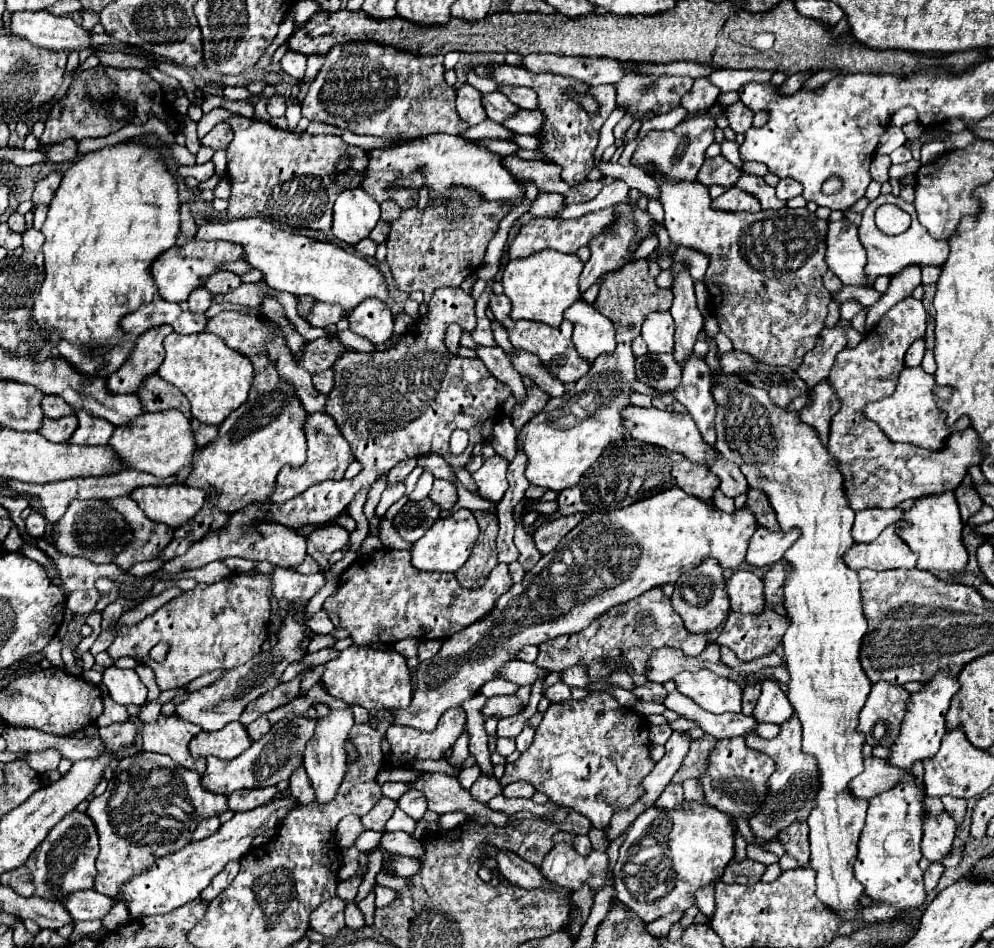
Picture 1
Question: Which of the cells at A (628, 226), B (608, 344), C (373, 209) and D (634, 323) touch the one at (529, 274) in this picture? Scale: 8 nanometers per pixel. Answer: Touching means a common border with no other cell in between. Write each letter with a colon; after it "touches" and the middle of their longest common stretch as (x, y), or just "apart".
A: touches (578, 280)
B: touches (570, 306)
C: apart
D: apart

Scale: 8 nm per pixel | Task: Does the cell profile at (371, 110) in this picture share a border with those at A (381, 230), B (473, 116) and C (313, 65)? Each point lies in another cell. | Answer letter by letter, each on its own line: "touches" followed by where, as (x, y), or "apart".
A: apart
B: touches (457, 111)
C: touches (320, 67)

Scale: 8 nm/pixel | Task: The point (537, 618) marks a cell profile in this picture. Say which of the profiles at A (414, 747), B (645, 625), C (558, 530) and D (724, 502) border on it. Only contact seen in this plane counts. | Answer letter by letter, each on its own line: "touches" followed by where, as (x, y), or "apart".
A: touches (436, 724)
B: touches (599, 615)
C: touches (563, 537)
D: touches (723, 511)

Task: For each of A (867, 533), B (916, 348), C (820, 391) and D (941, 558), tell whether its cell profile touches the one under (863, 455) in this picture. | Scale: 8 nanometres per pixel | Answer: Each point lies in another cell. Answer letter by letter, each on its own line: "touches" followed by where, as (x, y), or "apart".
A: touches (876, 507)
B: touches (907, 350)
C: touches (837, 409)
D: touches (934, 495)

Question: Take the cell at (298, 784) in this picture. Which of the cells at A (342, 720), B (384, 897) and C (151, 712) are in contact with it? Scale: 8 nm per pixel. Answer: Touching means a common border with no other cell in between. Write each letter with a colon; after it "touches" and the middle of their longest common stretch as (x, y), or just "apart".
A: touches (310, 779)
B: apart
C: apart

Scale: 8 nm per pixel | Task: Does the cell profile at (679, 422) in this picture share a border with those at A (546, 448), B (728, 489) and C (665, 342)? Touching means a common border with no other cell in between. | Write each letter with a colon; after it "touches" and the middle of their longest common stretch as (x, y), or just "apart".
A: touches (626, 421)
B: touches (714, 460)
C: apart

